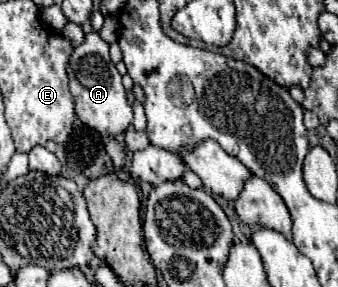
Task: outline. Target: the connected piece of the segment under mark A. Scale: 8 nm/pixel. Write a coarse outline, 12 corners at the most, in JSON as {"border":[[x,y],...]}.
{"border":[[98,32],[74,46],[76,116],[102,138],[132,124],[110,46]]}

